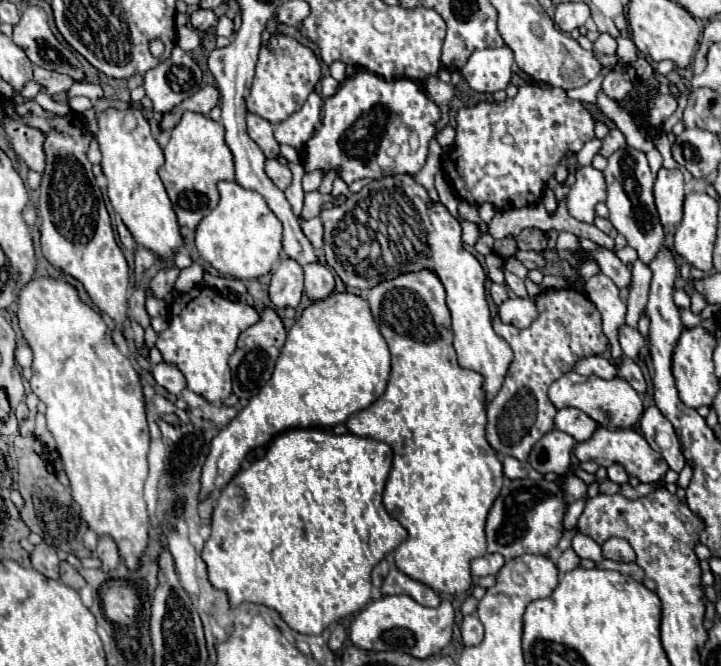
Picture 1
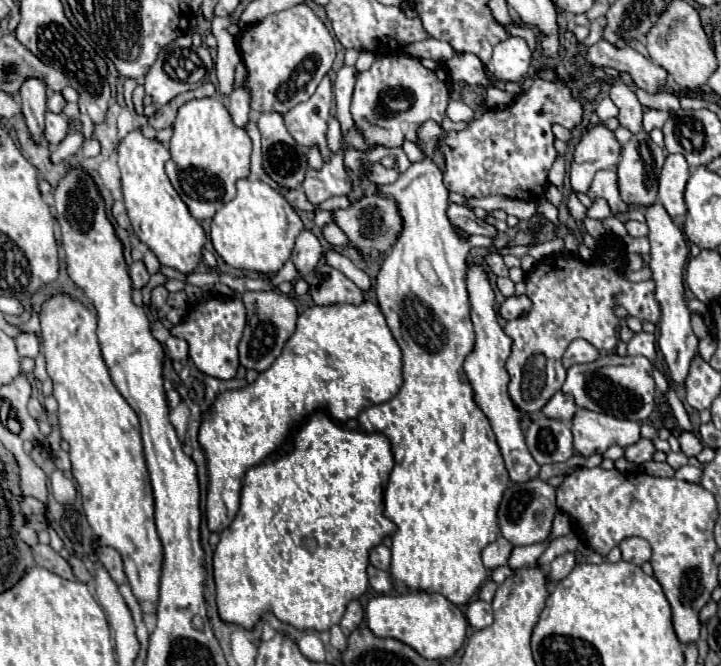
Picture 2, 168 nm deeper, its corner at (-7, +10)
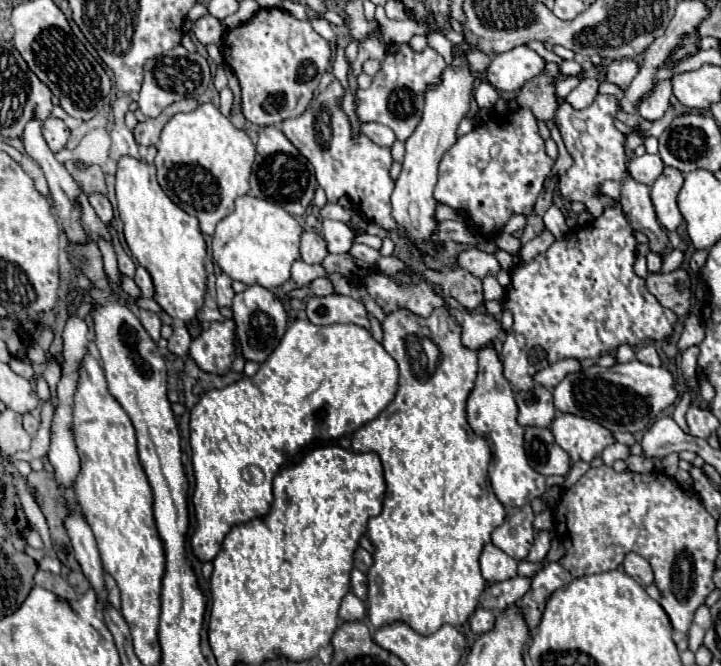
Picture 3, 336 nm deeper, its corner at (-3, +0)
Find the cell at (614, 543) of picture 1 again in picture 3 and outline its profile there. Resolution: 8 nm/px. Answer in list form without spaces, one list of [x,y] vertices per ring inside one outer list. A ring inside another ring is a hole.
[[[629,552],[629,554],[625,556],[623,568],[625,568],[625,572],[627,572],[637,584],[641,584],[641,586],[647,586],[647,584],[653,582],[653,570],[651,570],[649,562],[647,562],[643,556],[635,554],[635,552]]]

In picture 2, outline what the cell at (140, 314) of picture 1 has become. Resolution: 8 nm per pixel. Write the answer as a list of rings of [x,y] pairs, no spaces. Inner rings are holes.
[[[137,260],[137,262],[133,262],[133,264],[129,266],[129,276],[131,276],[131,282],[133,282],[133,286],[135,286],[137,290],[141,290],[141,288],[149,282],[147,268],[145,268],[145,264],[143,264],[141,260]]]

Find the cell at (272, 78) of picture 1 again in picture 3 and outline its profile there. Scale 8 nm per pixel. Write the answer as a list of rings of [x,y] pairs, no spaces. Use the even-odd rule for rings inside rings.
[[[259,8],[249,22],[229,30],[223,40],[223,56],[227,66],[233,68],[233,72],[237,74],[241,86],[241,94],[243,94],[241,112],[249,122],[257,126],[273,126],[273,124],[277,126],[287,118],[299,116],[309,106],[321,76],[331,66],[329,42],[313,30],[309,20],[297,20],[281,8]]]

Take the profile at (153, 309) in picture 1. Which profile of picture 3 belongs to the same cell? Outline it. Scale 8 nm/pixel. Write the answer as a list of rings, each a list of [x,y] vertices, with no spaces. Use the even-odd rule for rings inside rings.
[[[123,156],[117,164],[117,210],[125,224],[125,240],[137,262],[151,274],[155,300],[173,318],[189,324],[203,306],[205,292],[205,254],[207,246],[195,216],[175,206],[161,190],[155,166],[143,160]]]

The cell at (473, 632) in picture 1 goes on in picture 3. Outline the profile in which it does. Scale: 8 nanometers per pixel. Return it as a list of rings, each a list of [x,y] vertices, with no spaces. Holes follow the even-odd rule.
[[[479,606],[479,608],[473,612],[473,616],[469,618],[469,628],[471,628],[471,632],[475,632],[475,634],[483,634],[483,632],[491,630],[493,624],[495,624],[495,614],[493,614],[491,610],[481,608],[481,606]]]

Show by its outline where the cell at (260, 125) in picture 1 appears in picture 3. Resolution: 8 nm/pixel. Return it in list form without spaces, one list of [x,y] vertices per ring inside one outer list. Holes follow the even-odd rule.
[[[265,126],[259,130],[257,154],[259,156],[255,156],[249,194],[269,200],[273,204],[279,204],[293,216],[301,216],[309,208],[309,204],[313,200],[313,192],[317,188],[315,172],[309,168],[307,158],[299,156],[299,150],[295,152],[295,146],[275,126]],[[281,154],[287,154],[287,156],[281,156]]]

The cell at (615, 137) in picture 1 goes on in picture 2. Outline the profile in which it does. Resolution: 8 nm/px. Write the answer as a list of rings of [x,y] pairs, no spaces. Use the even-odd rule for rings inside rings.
[[[613,84],[609,90],[609,98],[619,108],[619,122],[621,126],[629,128],[633,134],[641,132],[641,118],[643,118],[643,106],[637,100],[637,94],[625,86],[625,84]]]

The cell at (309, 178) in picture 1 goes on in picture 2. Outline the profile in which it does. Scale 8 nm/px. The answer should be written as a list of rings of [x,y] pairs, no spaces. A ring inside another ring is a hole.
[[[333,114],[333,118],[329,120],[329,148],[331,148],[331,152],[339,150],[339,142],[341,142],[341,124],[339,124],[337,116]]]

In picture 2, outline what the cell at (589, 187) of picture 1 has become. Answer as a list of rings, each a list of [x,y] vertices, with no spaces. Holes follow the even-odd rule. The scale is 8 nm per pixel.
[[[603,122],[597,126],[587,124],[581,140],[575,146],[571,162],[571,186],[573,190],[587,192],[597,170],[617,170],[621,144]]]

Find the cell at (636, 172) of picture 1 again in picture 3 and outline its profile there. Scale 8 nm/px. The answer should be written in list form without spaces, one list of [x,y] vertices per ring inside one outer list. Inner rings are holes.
[[[643,154],[643,156],[635,156],[631,158],[629,166],[627,166],[627,172],[633,180],[645,184],[645,186],[651,186],[657,176],[663,172],[663,162],[659,158],[659,154]]]

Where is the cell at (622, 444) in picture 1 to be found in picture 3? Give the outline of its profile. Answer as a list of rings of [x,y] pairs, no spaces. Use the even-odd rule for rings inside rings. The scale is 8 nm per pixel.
[[[559,414],[551,424],[551,432],[557,444],[571,456],[573,462],[579,458],[591,462],[601,456],[601,452],[615,442],[615,436],[601,424],[575,414]]]

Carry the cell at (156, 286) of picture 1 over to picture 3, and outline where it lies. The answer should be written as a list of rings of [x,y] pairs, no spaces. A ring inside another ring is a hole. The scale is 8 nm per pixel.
[[[141,310],[141,314],[139,314],[139,320],[141,320],[141,324],[145,326],[145,330],[149,332],[149,336],[157,342],[159,338],[161,338],[161,320],[159,320],[159,316],[155,314],[155,312],[149,312],[149,310]]]

